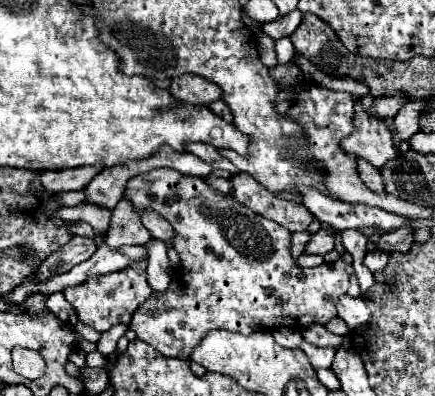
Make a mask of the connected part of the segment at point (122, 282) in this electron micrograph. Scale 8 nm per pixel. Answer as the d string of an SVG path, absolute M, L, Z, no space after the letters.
M138 261L138 263L132 263L132 265L134 267L88 279L86 283L82 283L78 287L68 287L64 291L64 297L74 307L80 321L92 325L100 333L108 331L116 323L124 323L124 325L130 323L134 311L152 295L152 289L146 281L146 269L140 267L140 265L146 265L146 261Z

